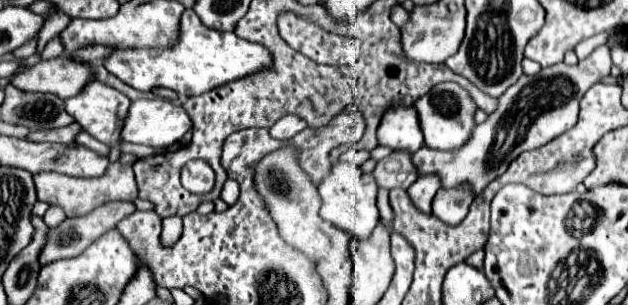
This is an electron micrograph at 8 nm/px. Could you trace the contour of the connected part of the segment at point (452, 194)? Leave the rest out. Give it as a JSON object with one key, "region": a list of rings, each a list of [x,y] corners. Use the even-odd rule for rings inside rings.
{"region":[[[462,183],[452,189],[440,189],[438,195],[434,197],[432,213],[448,225],[458,225],[464,219],[472,201],[474,191],[468,183]]]}

